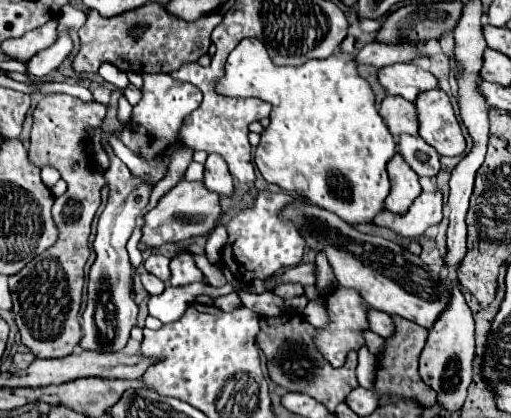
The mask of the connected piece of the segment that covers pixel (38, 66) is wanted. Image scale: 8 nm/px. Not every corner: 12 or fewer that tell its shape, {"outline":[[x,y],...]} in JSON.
{"outline":[[59,30],[55,44],[27,62],[27,72],[43,78],[71,54],[73,40]]}

